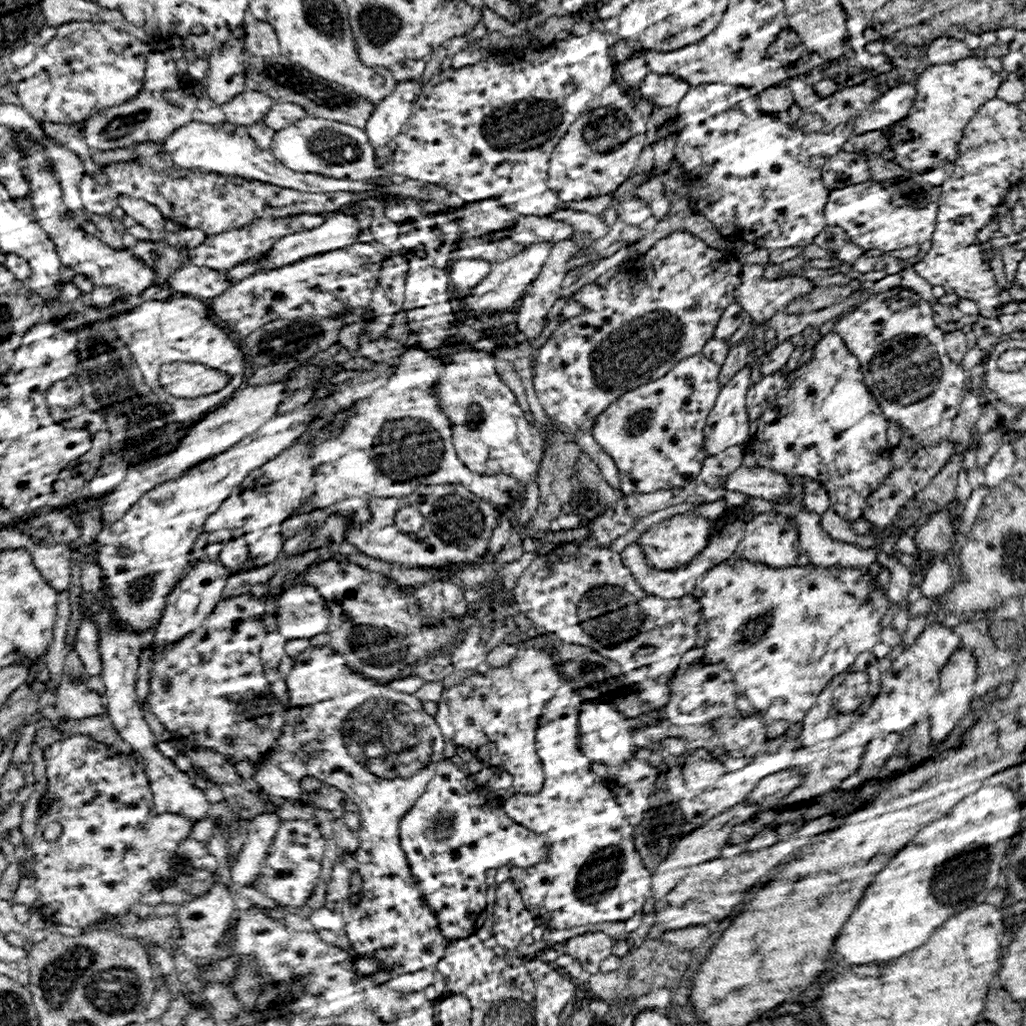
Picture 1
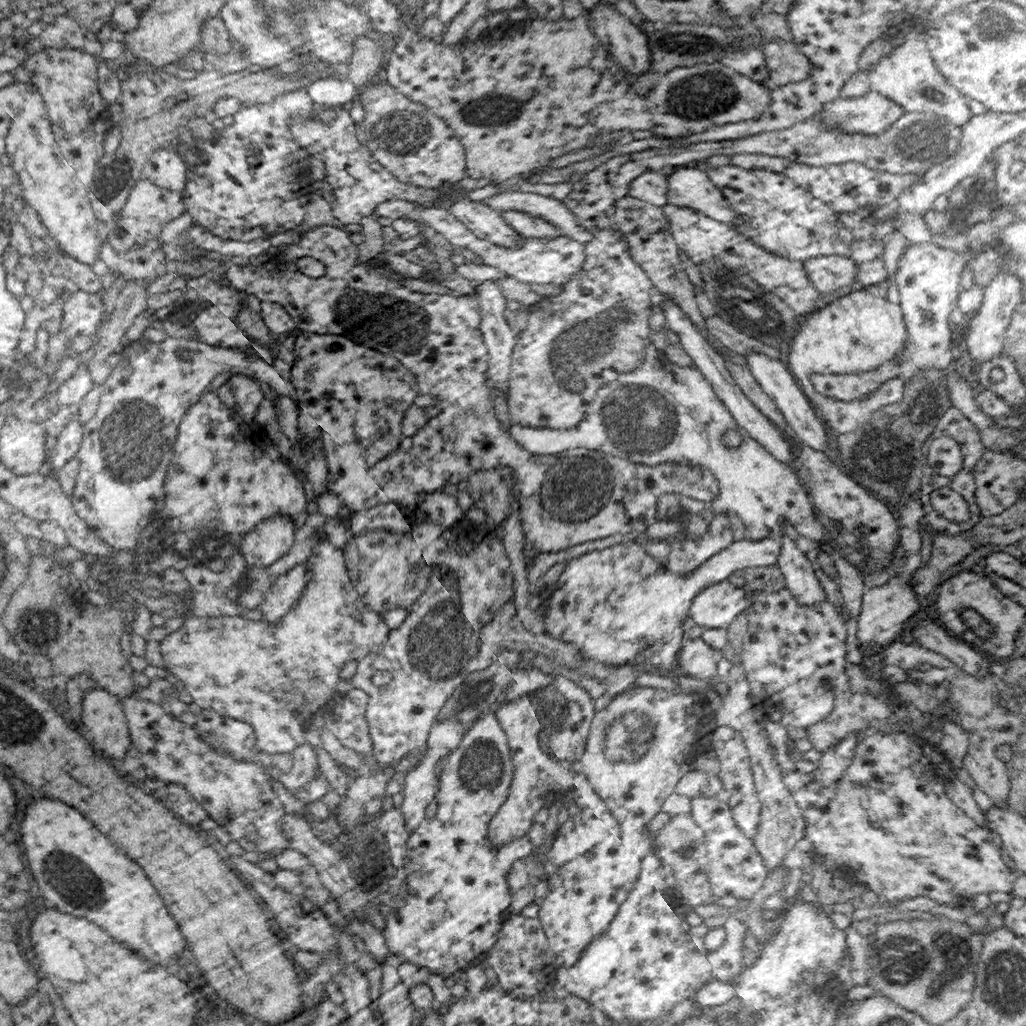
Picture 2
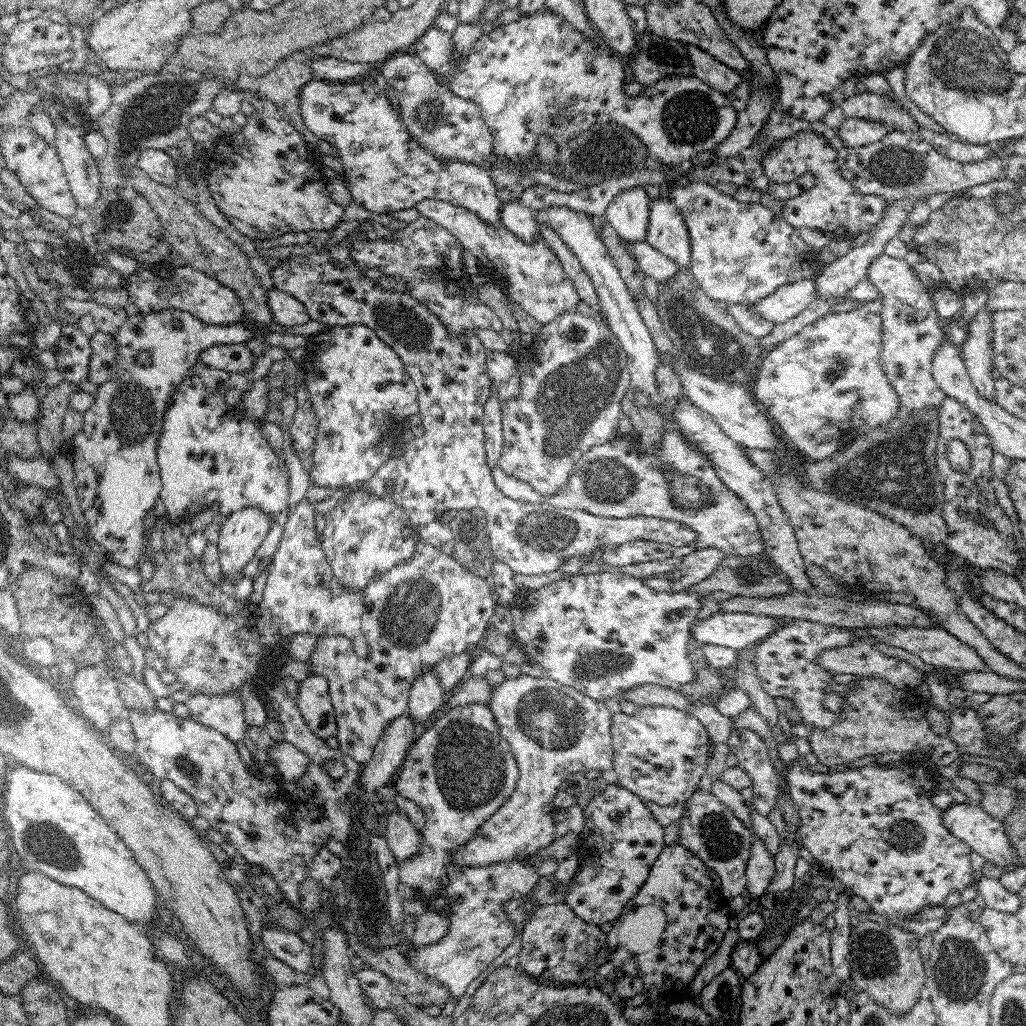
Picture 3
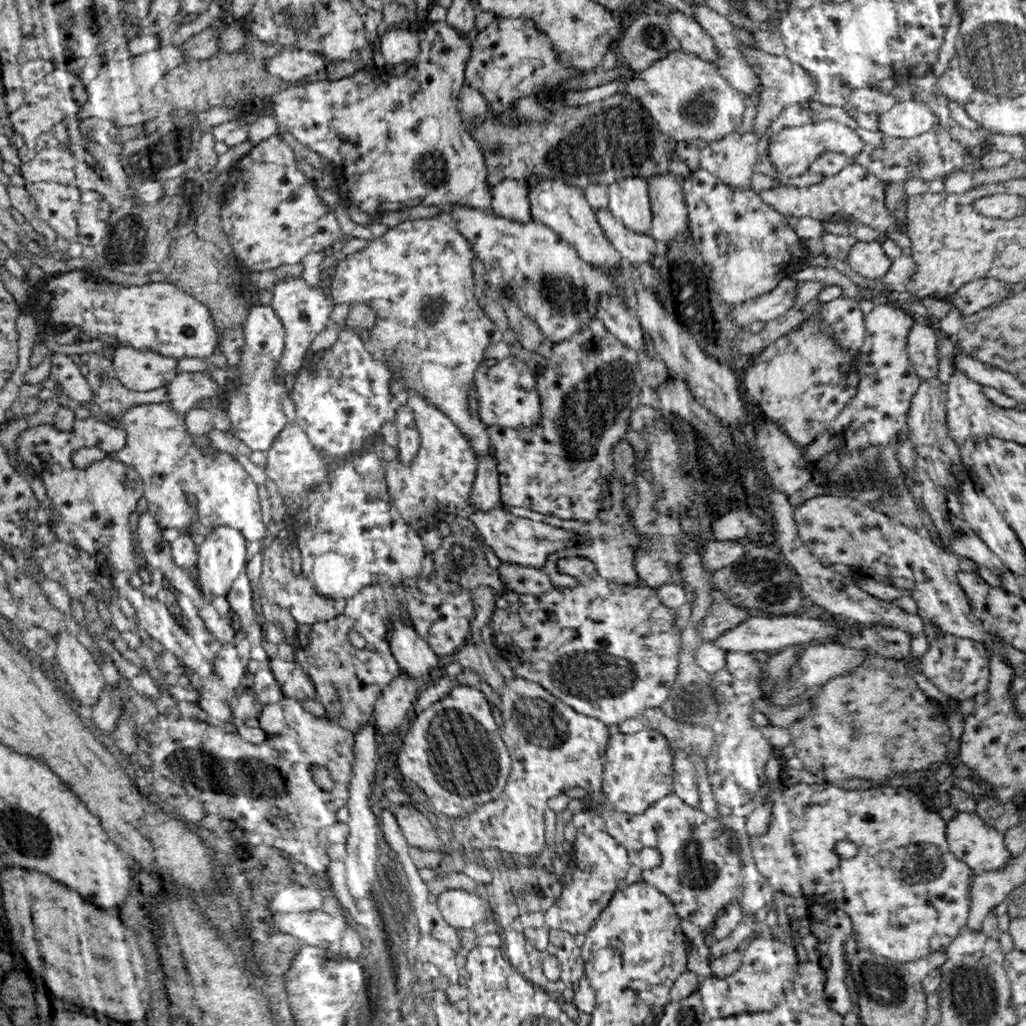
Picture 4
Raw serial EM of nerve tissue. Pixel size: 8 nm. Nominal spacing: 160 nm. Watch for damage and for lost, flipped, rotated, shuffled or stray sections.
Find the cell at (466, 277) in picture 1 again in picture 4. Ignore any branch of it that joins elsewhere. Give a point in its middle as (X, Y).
(512, 200)

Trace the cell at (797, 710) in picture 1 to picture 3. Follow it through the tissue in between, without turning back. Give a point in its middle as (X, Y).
(210, 653)

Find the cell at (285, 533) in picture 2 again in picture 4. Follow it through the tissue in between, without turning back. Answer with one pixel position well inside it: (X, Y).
(222, 556)

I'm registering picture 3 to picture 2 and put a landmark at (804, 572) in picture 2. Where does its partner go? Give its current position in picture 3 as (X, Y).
(816, 597)

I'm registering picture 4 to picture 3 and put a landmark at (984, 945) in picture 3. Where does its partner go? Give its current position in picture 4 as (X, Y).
(1003, 985)

